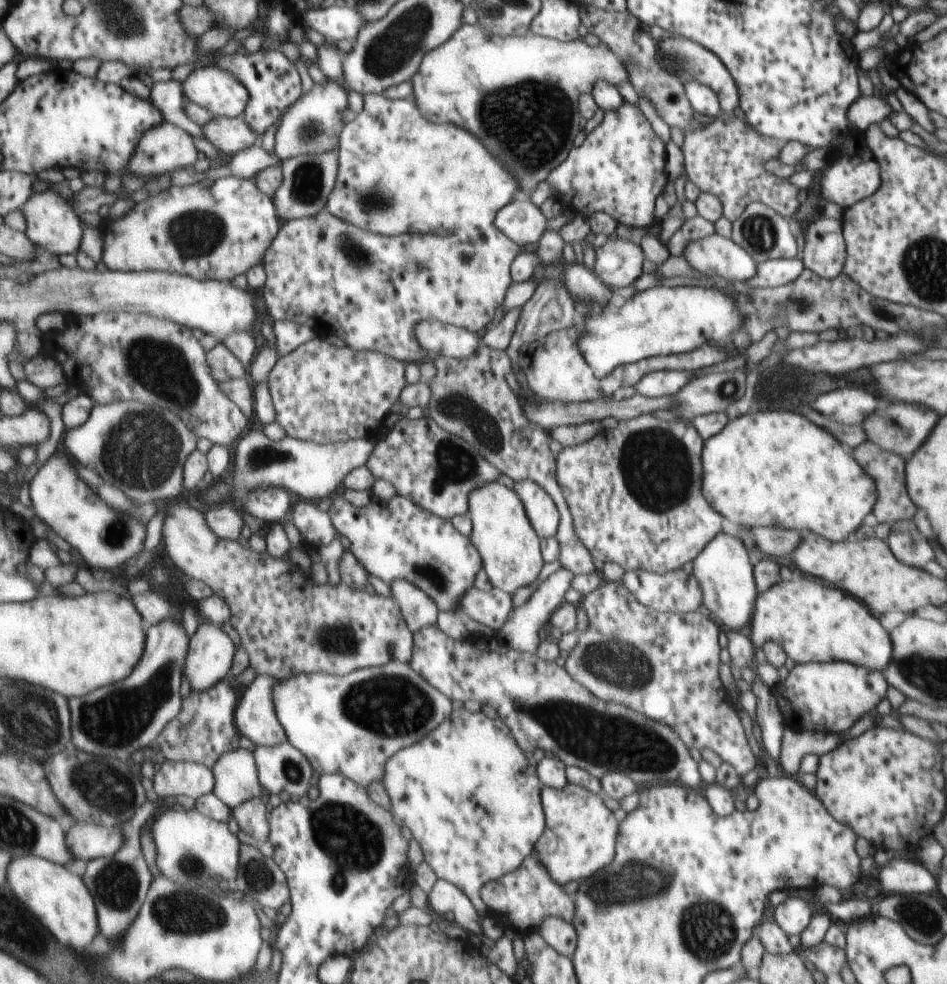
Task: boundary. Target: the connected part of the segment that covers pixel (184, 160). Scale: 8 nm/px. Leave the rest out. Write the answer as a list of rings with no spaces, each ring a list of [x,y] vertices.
[[[166,121],[155,126],[155,128],[150,128],[141,138],[141,142],[139,142],[131,162],[129,162],[127,172],[135,174],[135,176],[152,177],[153,175],[167,174],[167,172],[175,172],[177,169],[193,166],[201,155],[193,138],[187,130]]]

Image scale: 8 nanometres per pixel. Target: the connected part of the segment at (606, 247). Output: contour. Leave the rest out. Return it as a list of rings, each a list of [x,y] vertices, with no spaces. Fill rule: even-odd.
[[[618,237],[607,239],[594,251],[592,269],[605,286],[629,286],[642,273],[644,254],[630,241]]]

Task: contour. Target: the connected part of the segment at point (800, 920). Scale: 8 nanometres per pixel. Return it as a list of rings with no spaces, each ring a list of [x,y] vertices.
[[[787,898],[773,908],[773,922],[788,936],[800,934],[811,920],[811,908],[799,898]]]

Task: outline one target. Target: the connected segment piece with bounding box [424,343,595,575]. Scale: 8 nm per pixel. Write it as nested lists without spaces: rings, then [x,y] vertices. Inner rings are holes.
[[[483,344],[469,358],[432,358],[435,376],[429,380],[432,398],[424,414],[433,419],[443,430],[460,435],[469,446],[480,451],[481,458],[492,463],[512,482],[531,480],[541,486],[555,500],[559,508],[560,524],[555,540],[559,542],[559,563],[573,575],[594,572],[590,552],[579,542],[572,526],[568,502],[559,484],[555,482],[555,456],[549,450],[549,434],[525,418],[523,403],[505,383],[505,374],[511,372],[507,352],[491,350]]]

